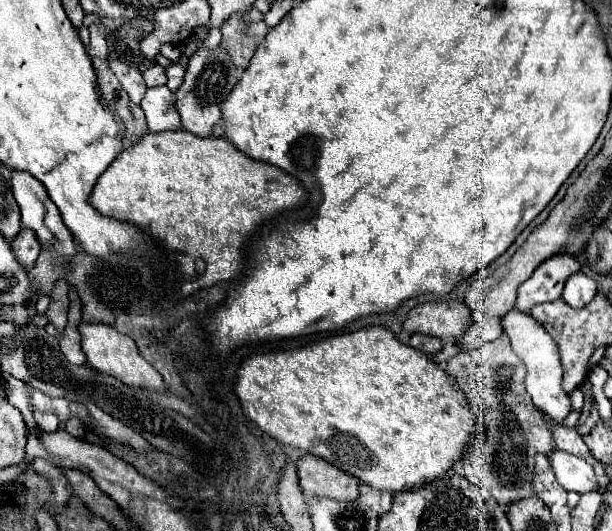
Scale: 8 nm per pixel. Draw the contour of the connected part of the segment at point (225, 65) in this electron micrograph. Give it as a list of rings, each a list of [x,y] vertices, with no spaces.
[[[223,47],[197,49],[189,59],[185,81],[179,87],[179,91],[175,93],[183,127],[201,137],[211,135],[213,125],[219,123],[219,119],[221,119],[221,103],[229,97],[235,83],[237,83],[237,67],[233,65],[229,53]]]

